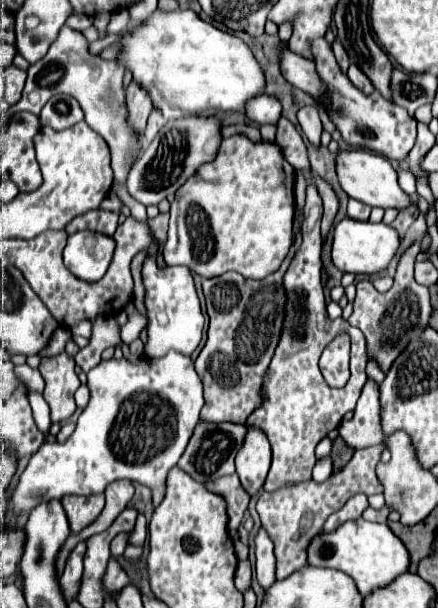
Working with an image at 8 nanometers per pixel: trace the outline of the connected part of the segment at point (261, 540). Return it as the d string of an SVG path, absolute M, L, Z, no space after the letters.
M260 529L256 537L256 573L258 573L258 583L262 589L270 589L270 585L274 585L276 565L274 565L272 541L268 539L264 529Z

